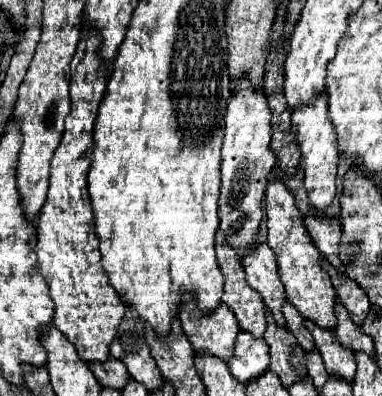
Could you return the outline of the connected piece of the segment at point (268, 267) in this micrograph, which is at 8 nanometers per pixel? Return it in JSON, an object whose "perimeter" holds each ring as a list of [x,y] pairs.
{"perimeter":[[[260,243],[248,255],[242,257],[242,265],[246,269],[248,285],[262,295],[262,299],[264,299],[266,307],[272,311],[274,319],[280,325],[284,325],[282,305],[286,301],[286,291],[284,291],[284,285],[278,275],[274,251],[266,243]]]}

